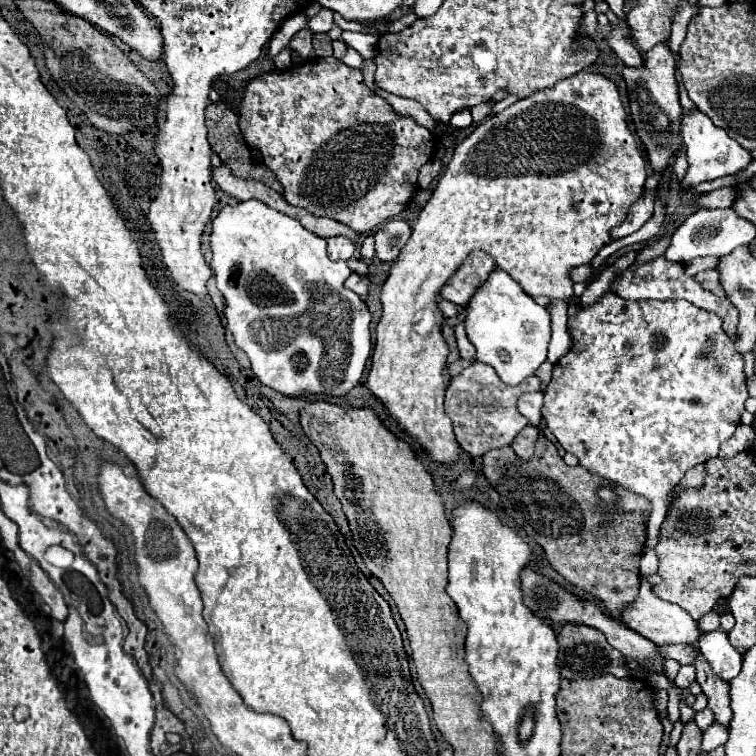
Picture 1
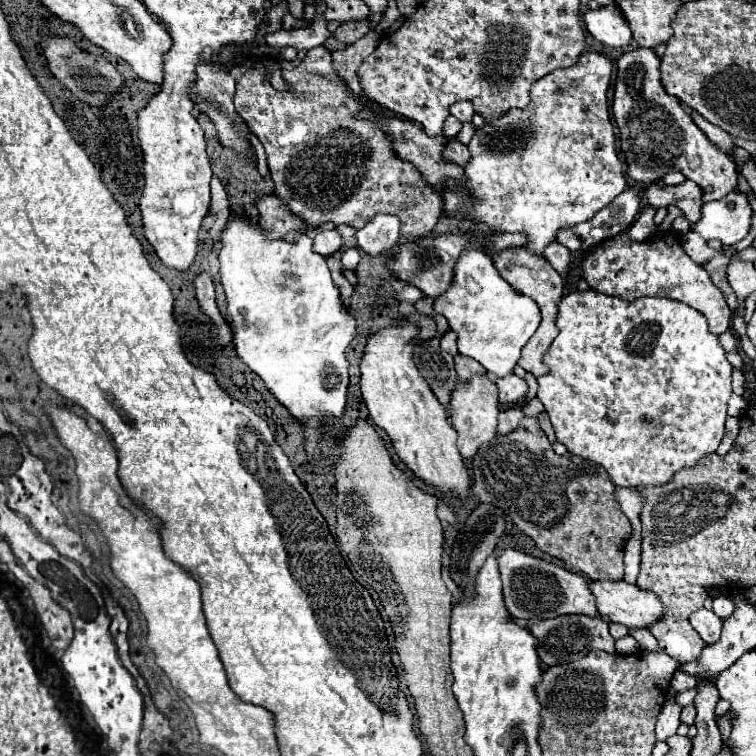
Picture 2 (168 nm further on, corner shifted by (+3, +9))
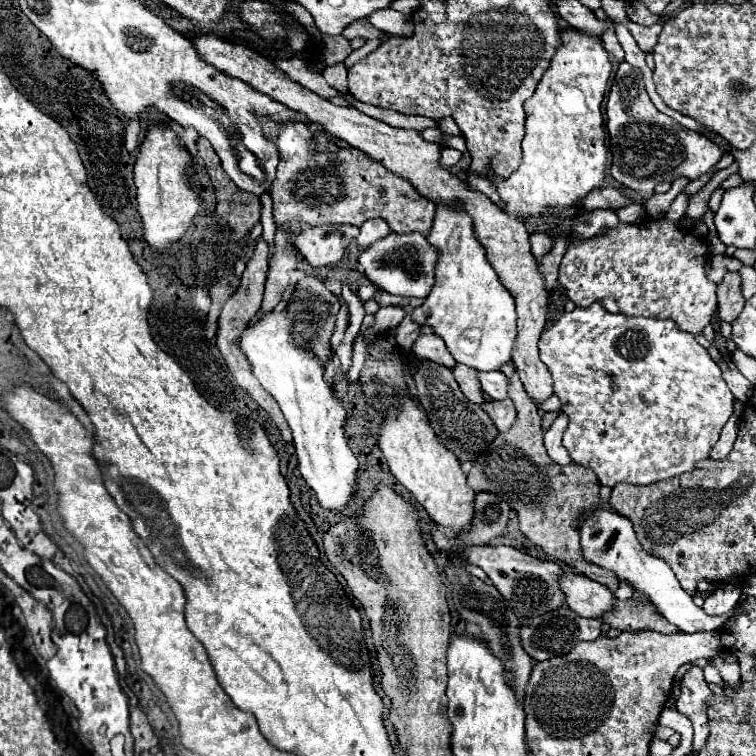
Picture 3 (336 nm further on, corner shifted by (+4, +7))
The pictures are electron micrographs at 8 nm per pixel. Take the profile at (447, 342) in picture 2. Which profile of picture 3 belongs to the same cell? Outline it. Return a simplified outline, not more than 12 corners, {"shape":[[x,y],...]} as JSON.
{"shape":[[437,335],[417,337],[411,353],[419,361],[455,367]]}

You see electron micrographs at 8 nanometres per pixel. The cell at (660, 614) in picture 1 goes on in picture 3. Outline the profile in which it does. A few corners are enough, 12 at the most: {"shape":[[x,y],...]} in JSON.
{"shape":[[575,571],[559,587],[565,605],[581,617],[599,619],[611,609],[613,593]]}

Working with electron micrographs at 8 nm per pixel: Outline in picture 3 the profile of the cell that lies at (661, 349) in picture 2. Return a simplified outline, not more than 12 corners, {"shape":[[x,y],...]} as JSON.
{"shape":[[599,303],[539,339],[571,459],[651,485],[733,415],[669,319]]}

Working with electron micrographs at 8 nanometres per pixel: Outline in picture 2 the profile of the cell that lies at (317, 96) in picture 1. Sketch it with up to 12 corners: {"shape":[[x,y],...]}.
{"shape":[[324,45],[234,107],[310,227],[430,235],[438,191],[356,113]]}

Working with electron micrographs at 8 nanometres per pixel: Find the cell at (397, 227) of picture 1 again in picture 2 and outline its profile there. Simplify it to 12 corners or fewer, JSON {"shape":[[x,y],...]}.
{"shape":[[376,215],[356,233],[368,255],[388,253],[400,219]]}

